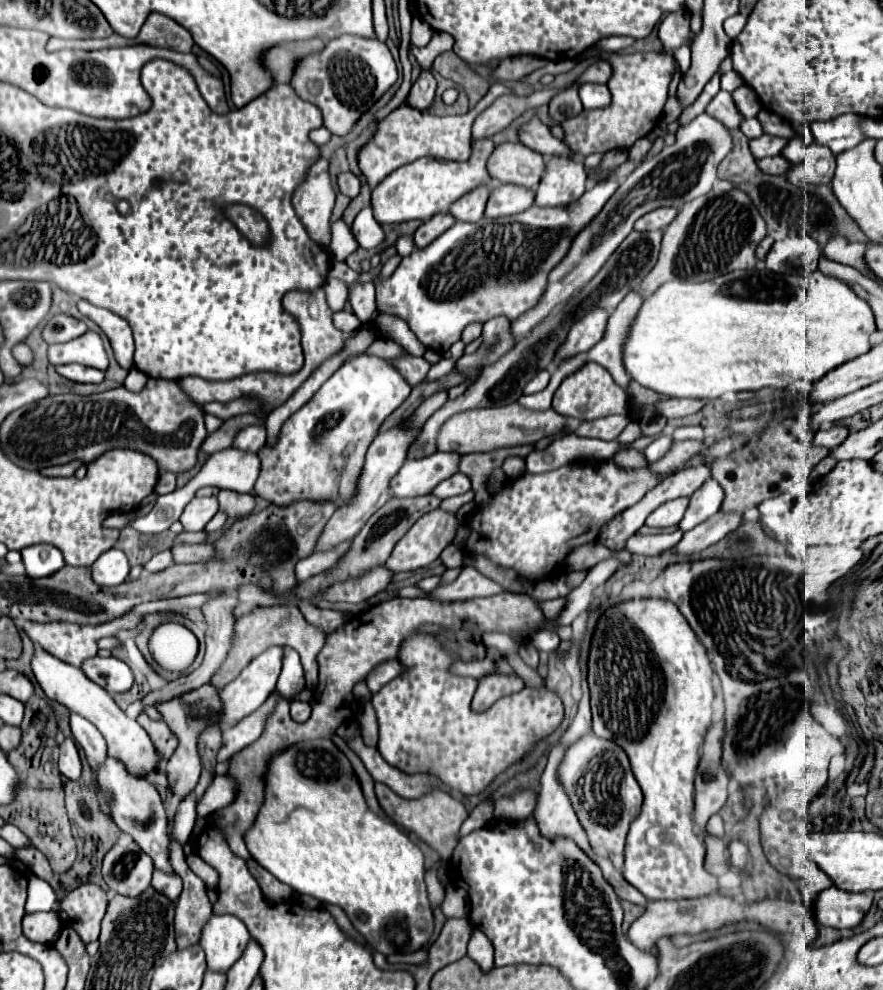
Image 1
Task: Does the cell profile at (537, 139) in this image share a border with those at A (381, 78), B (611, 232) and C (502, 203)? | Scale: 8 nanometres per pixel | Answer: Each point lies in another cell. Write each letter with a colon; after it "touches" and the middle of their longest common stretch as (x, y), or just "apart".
A: apart
B: apart
C: apart

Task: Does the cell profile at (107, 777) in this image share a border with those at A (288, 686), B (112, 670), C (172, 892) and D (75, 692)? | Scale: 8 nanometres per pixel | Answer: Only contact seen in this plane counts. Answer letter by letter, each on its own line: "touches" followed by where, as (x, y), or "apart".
A: apart
B: apart
C: touches (163, 872)
D: touches (126, 768)

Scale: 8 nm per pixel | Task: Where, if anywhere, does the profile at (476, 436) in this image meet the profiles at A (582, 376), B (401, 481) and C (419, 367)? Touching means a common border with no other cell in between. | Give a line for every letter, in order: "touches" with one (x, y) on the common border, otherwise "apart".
A: touches (559, 414)
B: touches (450, 451)
C: apart

